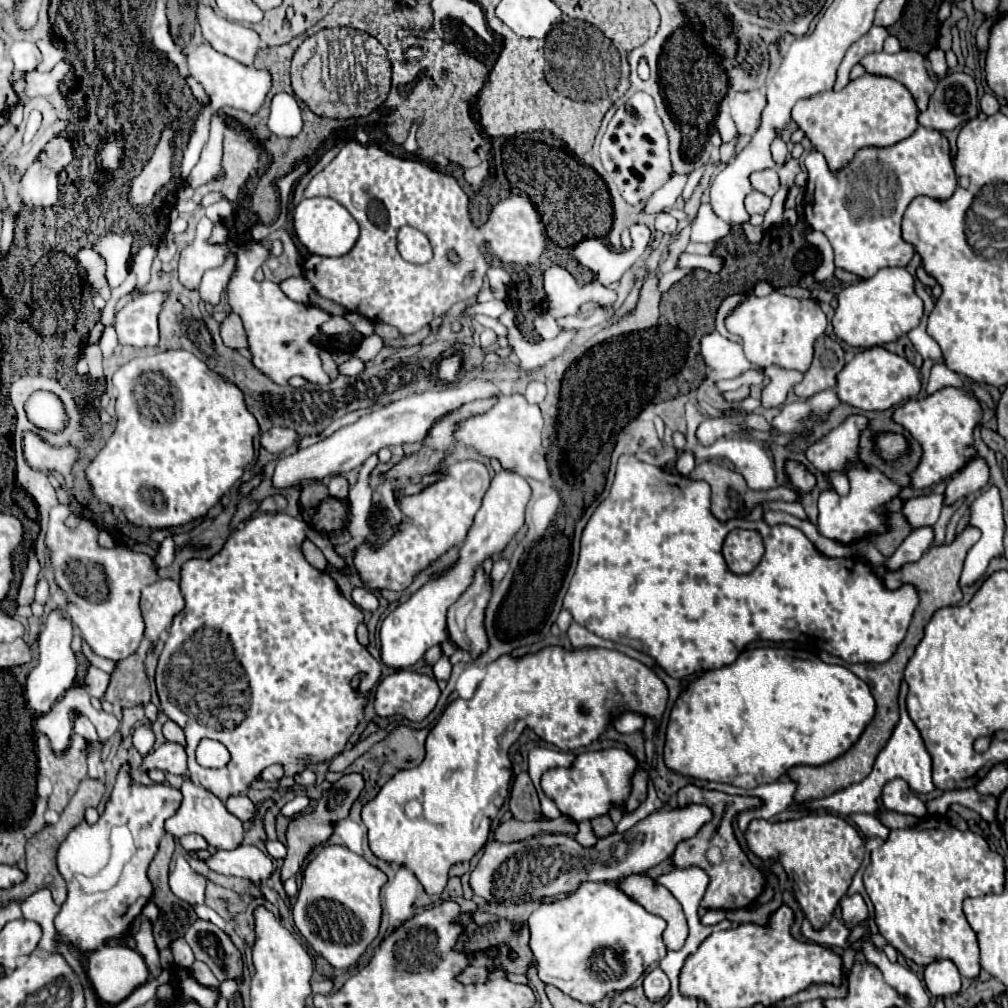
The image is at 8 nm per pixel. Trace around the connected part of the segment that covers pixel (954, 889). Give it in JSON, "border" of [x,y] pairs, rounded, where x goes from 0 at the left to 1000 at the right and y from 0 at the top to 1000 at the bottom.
{"border":[[[919,809],[907,822],[883,824],[877,838],[865,844],[865,854],[857,864],[857,878],[867,898],[871,924],[891,945],[911,957],[942,951],[956,969],[970,969],[970,934],[954,906],[954,894],[958,890],[996,884],[996,854],[990,846],[982,844],[980,836],[972,828],[964,824],[950,824],[938,814],[938,811]]]}

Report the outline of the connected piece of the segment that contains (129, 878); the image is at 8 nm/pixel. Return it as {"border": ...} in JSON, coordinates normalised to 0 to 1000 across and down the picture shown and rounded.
{"border":[[[123,757],[121,763],[117,765],[113,783],[109,787],[109,793],[105,797],[103,807],[99,813],[89,818],[87,814],[81,814],[75,818],[67,830],[60,836],[58,846],[56,846],[56,858],[60,868],[65,874],[67,880],[67,892],[62,898],[60,906],[56,908],[56,932],[75,939],[77,943],[89,941],[89,930],[97,926],[97,938],[105,938],[105,934],[117,930],[125,930],[129,922],[129,914],[139,908],[141,900],[151,892],[151,876],[145,868],[149,854],[153,852],[157,844],[159,830],[163,826],[163,814],[171,811],[181,797],[181,787],[165,777],[153,777],[153,779],[137,779],[129,771],[129,759]]]}

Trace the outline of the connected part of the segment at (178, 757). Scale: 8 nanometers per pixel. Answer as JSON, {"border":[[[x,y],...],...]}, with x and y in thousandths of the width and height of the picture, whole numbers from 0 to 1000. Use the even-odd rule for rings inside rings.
{"border":[[[171,735],[161,737],[141,757],[141,763],[143,765],[153,763],[153,761],[155,763],[161,763],[161,765],[167,765],[167,767],[173,767],[173,769],[187,771],[185,744],[177,737],[171,737]]]}

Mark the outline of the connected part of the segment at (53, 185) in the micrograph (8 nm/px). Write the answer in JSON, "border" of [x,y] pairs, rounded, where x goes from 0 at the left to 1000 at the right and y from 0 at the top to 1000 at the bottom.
{"border":[[[67,130],[56,132],[44,148],[28,164],[28,189],[22,191],[22,203],[30,207],[58,203],[60,197],[60,170],[71,162],[73,148],[67,138]]]}

